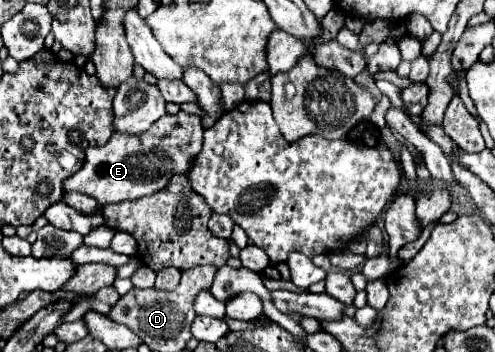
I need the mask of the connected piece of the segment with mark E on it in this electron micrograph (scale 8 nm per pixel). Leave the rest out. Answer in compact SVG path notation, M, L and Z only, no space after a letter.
M178 111L176 115L166 113L140 135L114 133L106 145L88 147L82 169L64 181L64 189L86 193L100 205L152 195L164 189L174 175L190 169L190 163L202 149L202 133L204 127L200 115L190 115L184 111Z

